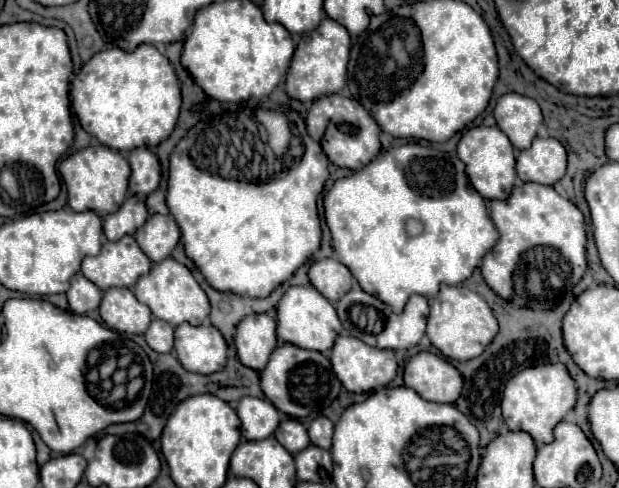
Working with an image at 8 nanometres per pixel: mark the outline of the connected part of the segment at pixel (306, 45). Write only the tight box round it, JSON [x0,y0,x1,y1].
[285,18,349,102]

